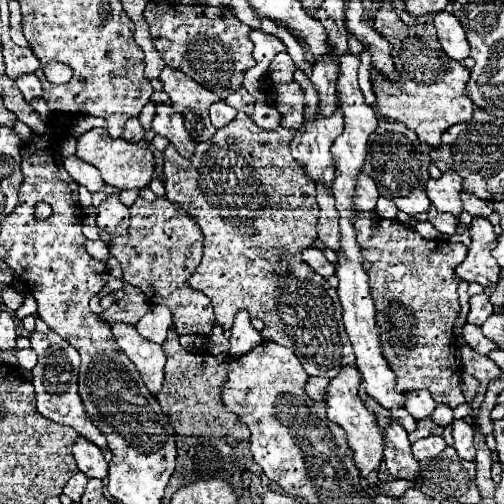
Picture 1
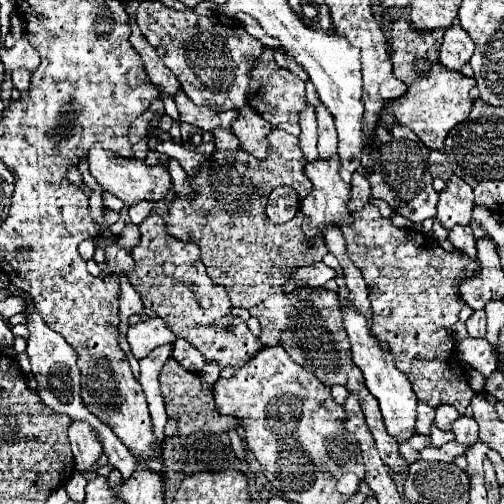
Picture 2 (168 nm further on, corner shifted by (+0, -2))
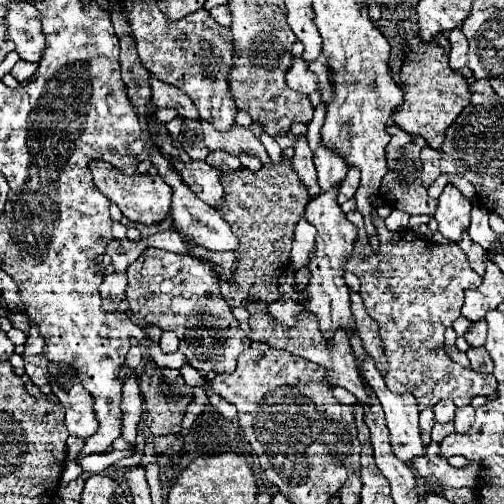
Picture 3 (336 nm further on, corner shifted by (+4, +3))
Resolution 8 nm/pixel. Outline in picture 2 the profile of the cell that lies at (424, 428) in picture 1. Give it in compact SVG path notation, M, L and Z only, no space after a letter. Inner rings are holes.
M432 426L432 434L430 434L430 442L432 442L432 446L444 446L444 444L450 442L450 440L454 440L454 434L452 434L450 430L444 432L444 430Z

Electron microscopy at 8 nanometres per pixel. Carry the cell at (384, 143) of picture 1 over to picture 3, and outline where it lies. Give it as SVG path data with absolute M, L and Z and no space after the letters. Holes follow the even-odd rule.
M398 125L388 127L390 133L390 143L386 147L386 161L388 161L388 173L382 179L382 185L378 189L378 195L386 201L388 207L392 209L400 209L408 215L434 215L436 211L436 199L428 197L426 189L422 187L422 179L418 179L418 171L420 169L420 151L426 145L426 141L422 137L416 135L408 135L406 131L402 131Z

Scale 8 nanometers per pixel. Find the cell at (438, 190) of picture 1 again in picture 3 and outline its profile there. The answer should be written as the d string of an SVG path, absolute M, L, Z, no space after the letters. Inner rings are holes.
M452 183L444 187L438 207L434 213L438 221L438 231L450 241L460 241L462 231L470 225L470 201Z

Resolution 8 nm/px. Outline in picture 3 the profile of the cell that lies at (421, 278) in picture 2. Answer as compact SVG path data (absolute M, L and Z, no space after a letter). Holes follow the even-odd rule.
M350 211L346 217L358 227L358 239L344 269L360 279L360 295L366 311L380 327L388 361L384 375L388 389L394 393L412 393L422 409L442 399L452 399L456 407L464 407L476 395L492 395L496 391L496 379L492 375L464 369L442 351L444 331L460 317L464 289L482 283L480 275L470 267L466 253L456 243L436 245L412 229L390 231L376 211L372 211L372 223L378 243L372 245L362 215Z

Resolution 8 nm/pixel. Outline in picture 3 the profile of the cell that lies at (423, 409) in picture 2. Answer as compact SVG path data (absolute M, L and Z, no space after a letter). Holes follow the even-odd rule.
M426 407L426 409L420 413L420 433L422 433L422 443L424 443L424 445L430 443L432 425L434 425L434 413L432 413L430 407Z

